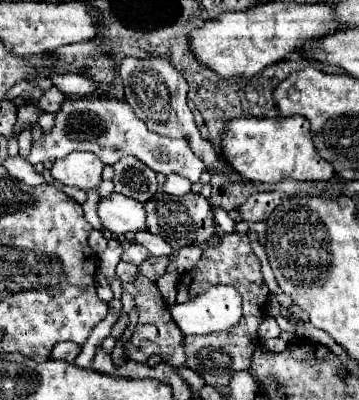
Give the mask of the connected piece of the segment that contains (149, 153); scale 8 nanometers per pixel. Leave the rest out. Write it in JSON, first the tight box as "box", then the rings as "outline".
{"box":[28,97,206,183],"outline":[[[66,97],[60,111],[54,115],[52,131],[44,133],[38,141],[32,143],[28,153],[28,161],[32,165],[56,161],[66,157],[72,151],[90,151],[100,157],[104,165],[114,165],[120,157],[136,157],[144,161],[152,171],[170,175],[178,173],[192,183],[200,181],[200,175],[206,171],[206,165],[200,157],[196,157],[184,139],[170,139],[156,135],[146,129],[146,125],[134,115],[132,107],[126,101],[104,99],[104,97]]]}

